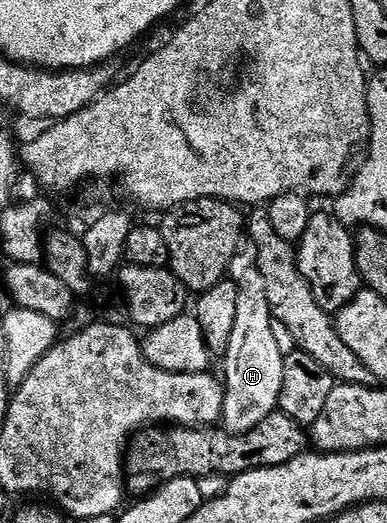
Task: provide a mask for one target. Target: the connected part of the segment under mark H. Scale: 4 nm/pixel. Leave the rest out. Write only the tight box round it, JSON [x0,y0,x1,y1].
[221,245,285,434]

